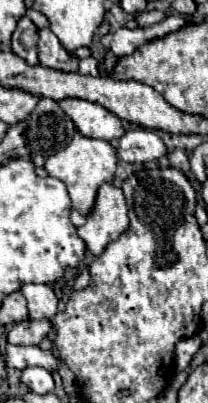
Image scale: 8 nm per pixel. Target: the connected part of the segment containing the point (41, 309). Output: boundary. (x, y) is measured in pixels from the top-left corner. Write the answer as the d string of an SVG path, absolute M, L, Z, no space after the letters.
M28 282L28 284L22 286L20 292L28 300L28 314L30 314L30 318L40 320L40 318L52 318L56 314L58 298L56 298L54 290L48 284Z

